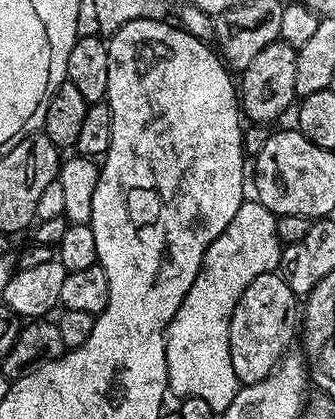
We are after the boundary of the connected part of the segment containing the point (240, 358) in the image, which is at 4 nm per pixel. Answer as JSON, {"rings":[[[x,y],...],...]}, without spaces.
{"rings":[[[279,272],[263,273],[242,291],[230,319],[228,338],[230,339],[230,359],[234,363],[234,375],[241,386],[253,385],[280,363],[281,357],[289,352],[288,344],[298,333],[298,298],[280,277]]]}

